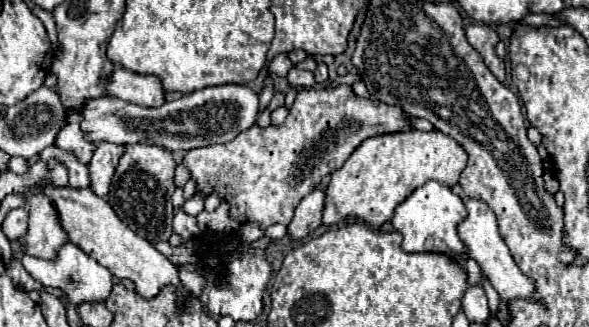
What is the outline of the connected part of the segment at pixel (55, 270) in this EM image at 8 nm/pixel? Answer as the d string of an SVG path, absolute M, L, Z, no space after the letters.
M66 241L58 249L58 257L46 261L46 259L36 259L36 257L24 255L22 265L44 287L62 289L66 301L74 307L78 307L82 303L104 303L106 297L110 295L110 289L114 287L114 281L112 281L114 273L110 273L110 269L100 265L96 259L92 259L88 253L84 253L78 245L74 245L70 241Z

